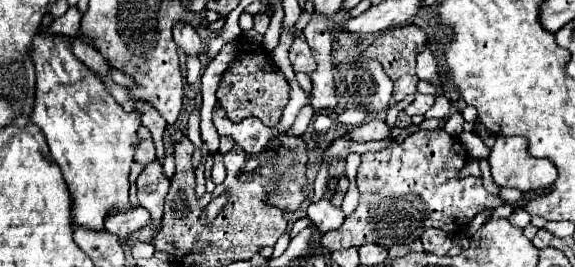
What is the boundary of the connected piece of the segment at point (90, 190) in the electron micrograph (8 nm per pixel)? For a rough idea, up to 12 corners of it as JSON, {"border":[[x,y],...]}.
{"border":[[31,44],[31,120],[71,222],[131,210],[141,126],[69,48]]}

